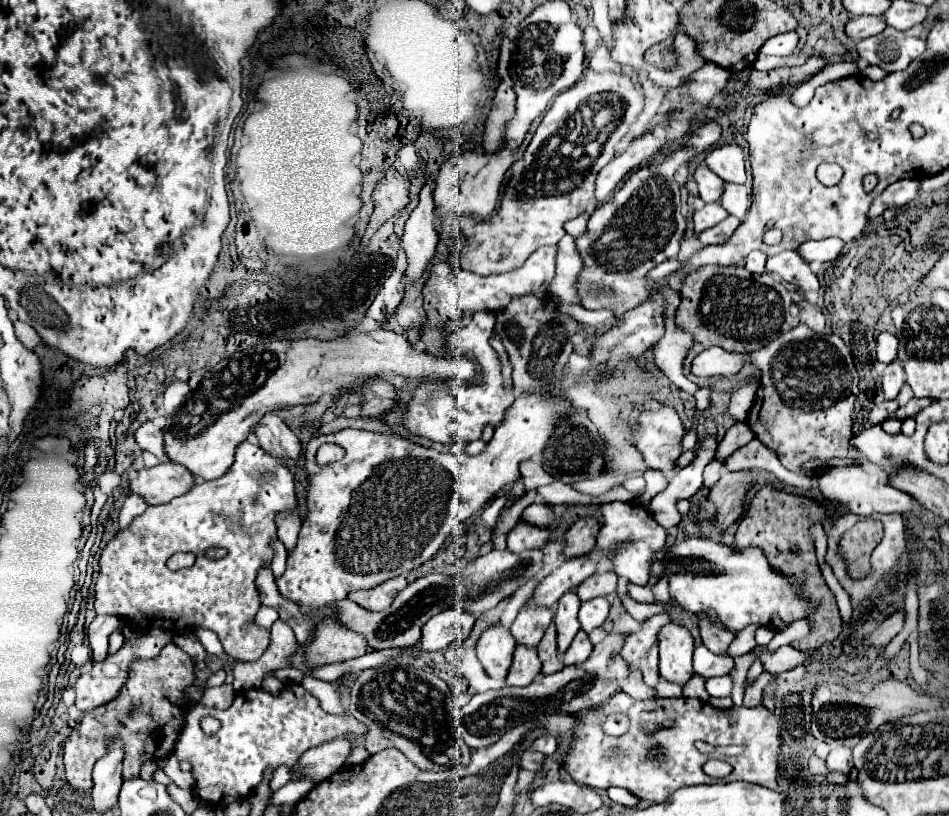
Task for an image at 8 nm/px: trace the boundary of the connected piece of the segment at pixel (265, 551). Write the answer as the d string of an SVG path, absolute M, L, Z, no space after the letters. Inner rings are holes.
M243 442L235 452L233 466L215 480L197 484L189 494L175 498L163 506L147 506L147 510L137 516L125 530L117 532L107 546L101 550L99 558L99 578L95 584L95 610L97 614L115 614L125 618L137 628L163 628L163 630L189 630L189 628L207 628L213 630L225 652L235 660L255 662L269 648L271 634L267 628L255 624L255 614L261 606L259 590L255 578L259 568L265 568L273 560L271 540L277 540L275 516L279 512L295 512L297 494L295 480L281 462L269 458L255 442ZM209 548L225 548L229 554L223 560L209 560L205 552ZM173 552L193 552L197 560L191 568L171 572L165 562Z

